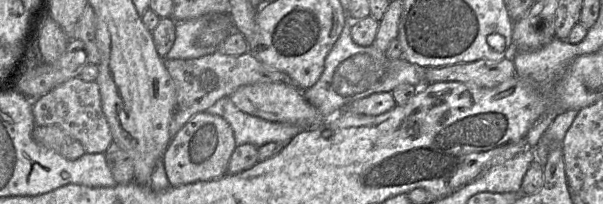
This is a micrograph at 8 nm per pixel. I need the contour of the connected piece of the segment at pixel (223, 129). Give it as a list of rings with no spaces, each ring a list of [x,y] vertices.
[[[207,112],[195,114],[176,133],[163,154],[162,161],[170,185],[181,186],[222,177],[227,174],[236,146],[233,130],[224,118]]]

